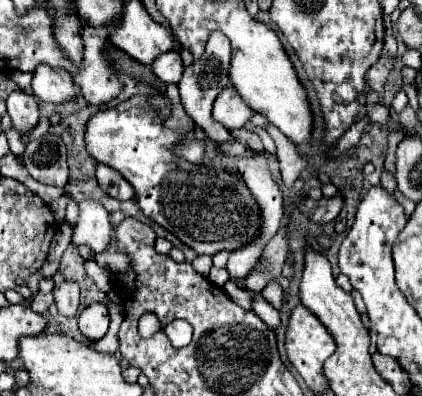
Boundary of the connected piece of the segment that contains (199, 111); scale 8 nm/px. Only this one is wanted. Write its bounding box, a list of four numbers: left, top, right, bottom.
[178,33,232,143]

